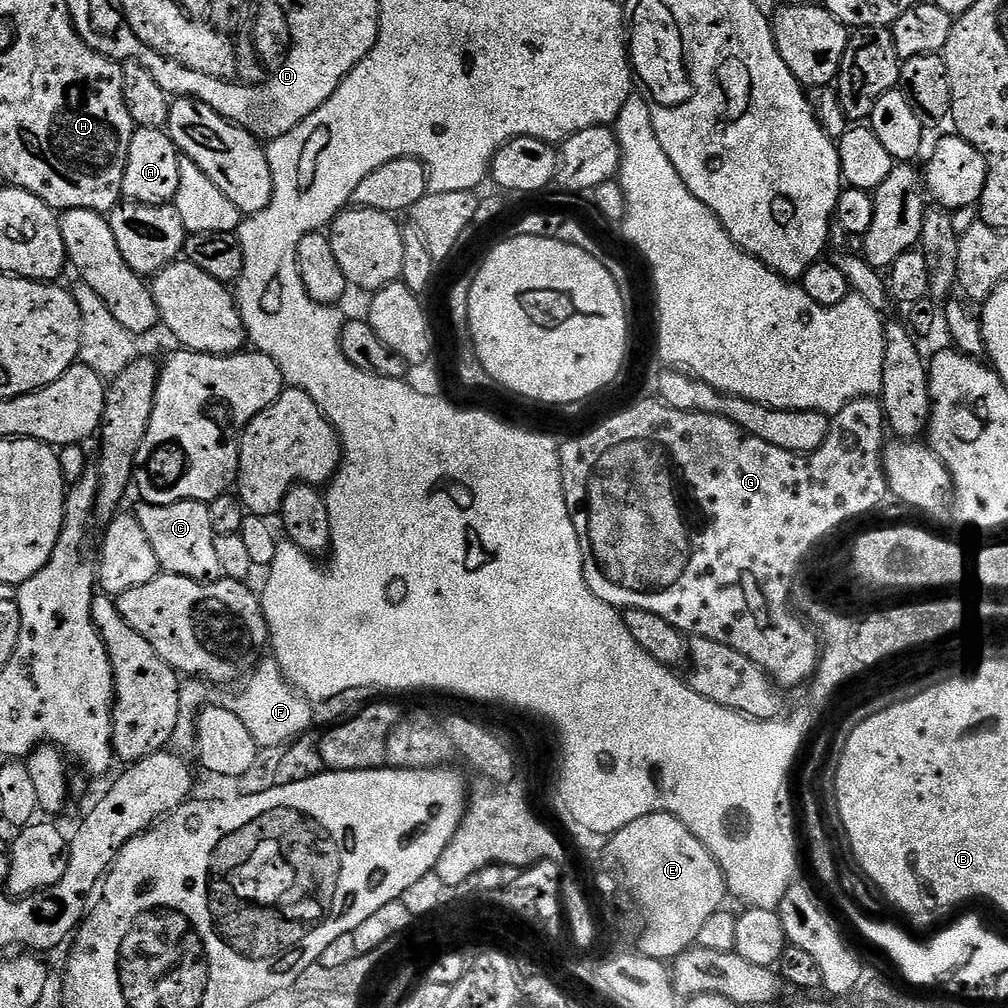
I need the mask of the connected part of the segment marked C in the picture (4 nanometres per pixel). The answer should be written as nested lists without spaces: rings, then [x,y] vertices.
[[[183,500],[173,504],[137,503],[134,515],[146,530],[154,558],[158,558],[161,569],[169,576],[190,578],[194,582],[209,584],[224,576],[222,565],[218,563],[218,550],[214,550],[216,531],[210,522],[210,510],[203,500]]]

